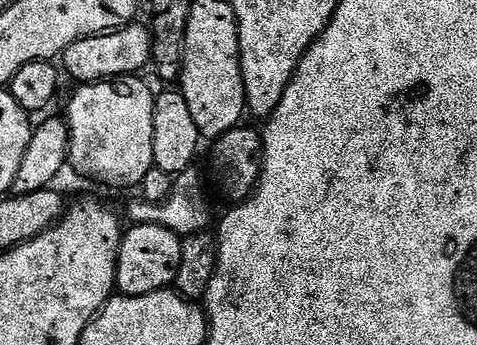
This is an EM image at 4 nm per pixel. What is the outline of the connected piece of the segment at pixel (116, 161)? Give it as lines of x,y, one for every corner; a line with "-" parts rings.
133,78
121,88
121,92
109,82
98,82
96,84
81,84
78,92
69,100
69,116
67,115
67,123
69,125
69,164
81,176
86,176
89,180
94,180
97,184
106,184
109,188
133,188
136,189
142,182
143,178
147,178
147,170
155,167
153,162
153,101
155,99
154,89
149,89
143,81
137,80
141,78

